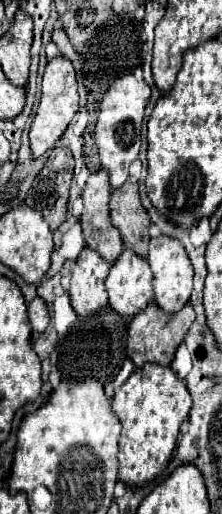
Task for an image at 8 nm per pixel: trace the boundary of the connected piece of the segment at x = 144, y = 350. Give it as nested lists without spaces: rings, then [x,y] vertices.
[[[151,303],[139,315],[135,315],[131,325],[129,325],[126,354],[135,363],[135,367],[143,367],[143,363],[169,365],[175,357],[177,347],[181,345],[181,341],[185,339],[189,327],[193,325],[193,321],[195,321],[195,311],[189,303],[181,311],[177,311],[175,315],[163,315],[163,311],[159,311],[159,307],[155,307]]]

